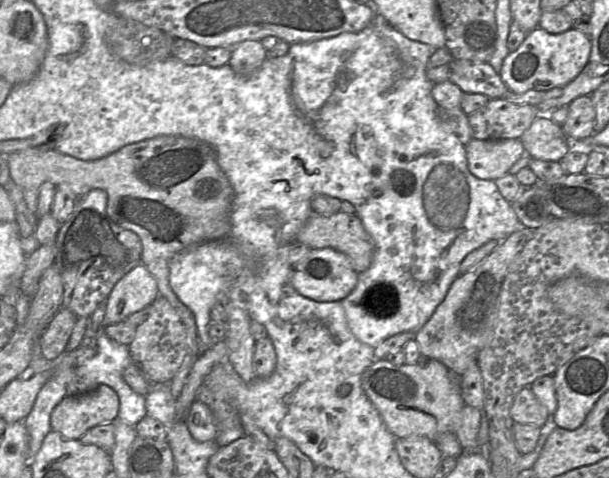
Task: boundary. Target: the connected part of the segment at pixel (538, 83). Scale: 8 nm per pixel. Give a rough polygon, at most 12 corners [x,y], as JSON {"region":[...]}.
{"region":[[537,27],[499,76],[515,93],[563,87],[587,65],[590,38]]}

